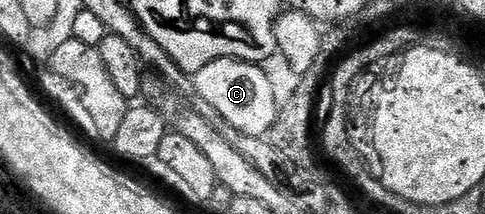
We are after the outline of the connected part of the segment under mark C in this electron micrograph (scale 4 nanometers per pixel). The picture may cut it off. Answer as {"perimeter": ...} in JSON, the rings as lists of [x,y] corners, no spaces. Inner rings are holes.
{"perimeter":[[[215,59],[198,73],[192,74],[195,90],[204,102],[211,103],[215,111],[235,129],[247,136],[264,138],[275,123],[279,96],[273,90],[269,77],[260,64],[235,59]]]}

